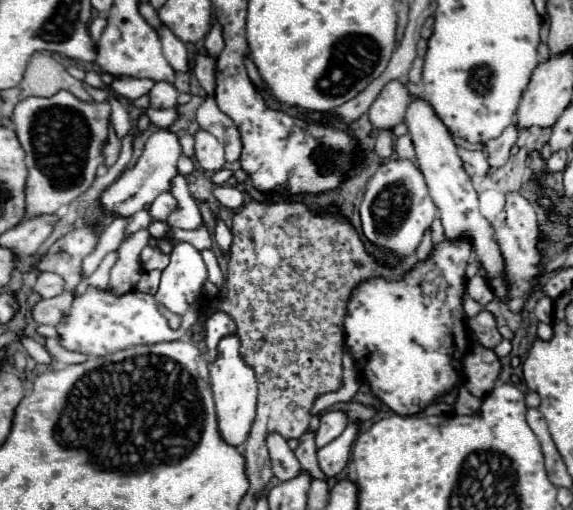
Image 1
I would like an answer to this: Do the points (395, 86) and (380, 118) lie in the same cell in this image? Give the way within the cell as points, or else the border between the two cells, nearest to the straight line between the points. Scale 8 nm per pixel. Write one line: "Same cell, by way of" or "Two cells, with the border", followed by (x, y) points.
Same cell, by way of (387, 116)

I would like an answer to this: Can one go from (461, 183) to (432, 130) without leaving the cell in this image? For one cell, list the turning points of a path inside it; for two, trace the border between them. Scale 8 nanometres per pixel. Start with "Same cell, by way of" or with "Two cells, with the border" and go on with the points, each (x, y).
Same cell, by way of (452, 159)

